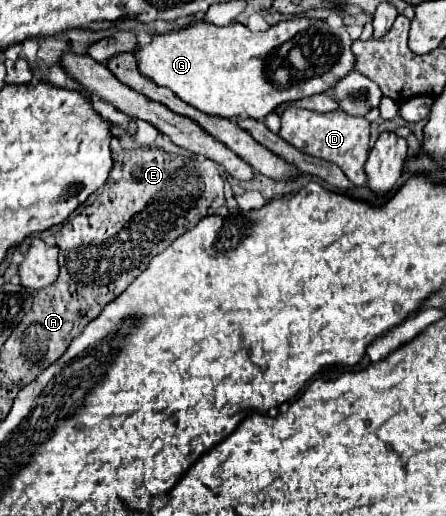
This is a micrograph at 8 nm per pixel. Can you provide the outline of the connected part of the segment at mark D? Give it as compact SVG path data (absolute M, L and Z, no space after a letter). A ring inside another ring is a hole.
M288 105L282 111L280 119L282 119L282 127L280 127L278 135L286 143L290 143L292 147L300 149L306 155L336 163L354 185L364 187L364 183L366 183L364 163L368 157L368 143L370 143L370 123L364 117L352 117L344 111L316 113L316 111L300 109L296 105Z

